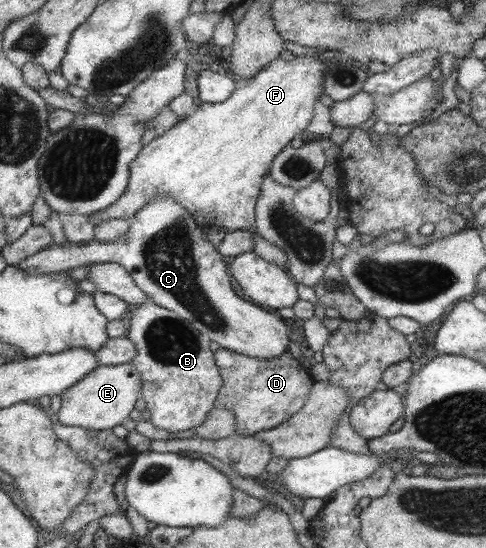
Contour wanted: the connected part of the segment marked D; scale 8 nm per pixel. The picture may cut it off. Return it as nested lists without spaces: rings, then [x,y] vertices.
[[[220,348],[214,353],[217,367],[225,379],[216,407],[234,411],[235,434],[254,436],[290,421],[294,414],[306,405],[312,389],[312,379],[300,361],[292,355],[280,355],[273,359],[256,359],[240,352]]]

